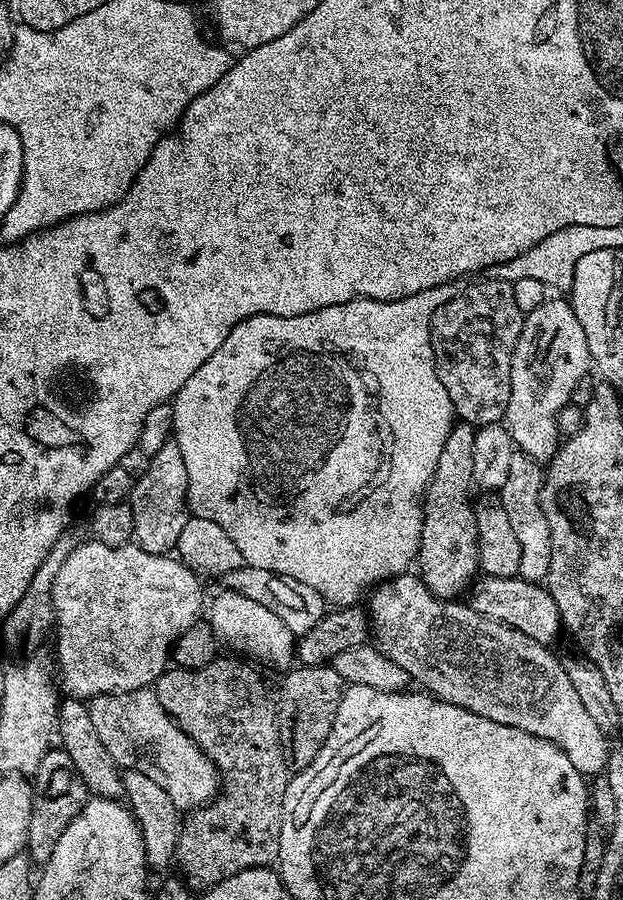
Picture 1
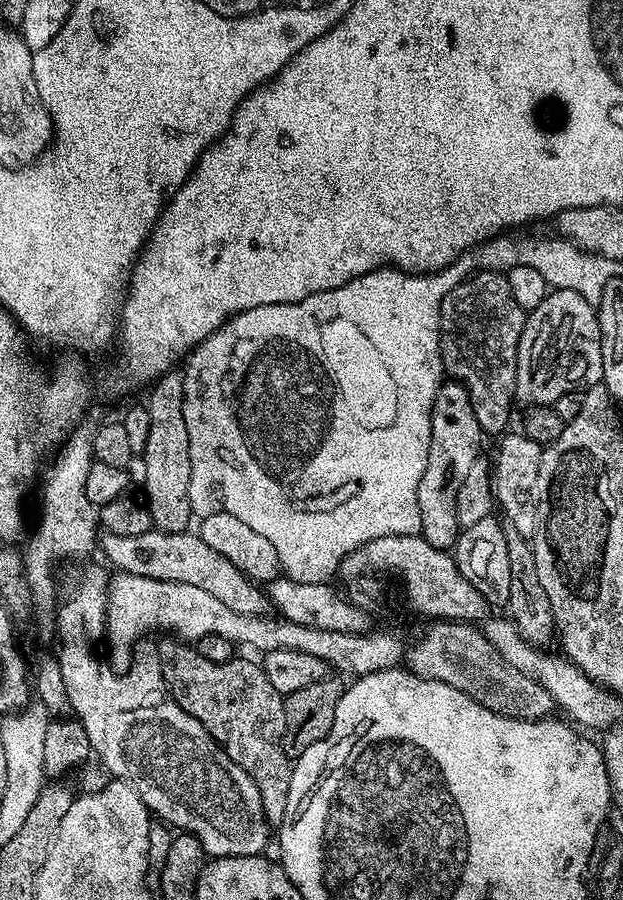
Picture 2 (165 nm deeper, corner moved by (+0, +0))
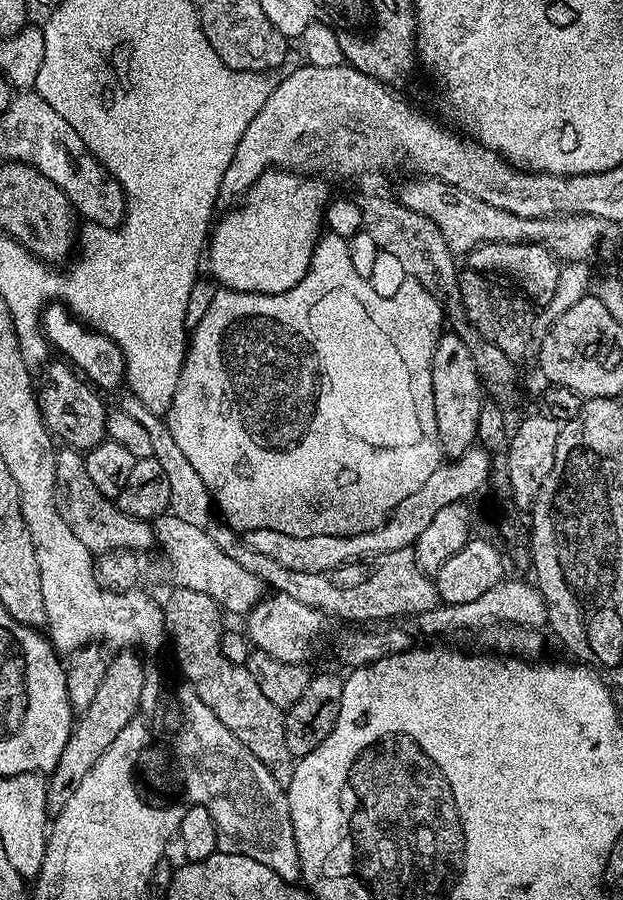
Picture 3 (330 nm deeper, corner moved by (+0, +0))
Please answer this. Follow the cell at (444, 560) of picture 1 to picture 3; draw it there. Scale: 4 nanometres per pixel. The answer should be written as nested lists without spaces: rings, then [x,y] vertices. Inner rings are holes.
[[[449,330],[441,335],[434,350],[432,389],[440,451],[445,457],[459,458],[466,449],[477,443],[478,416],[486,401],[486,395],[465,342]]]

